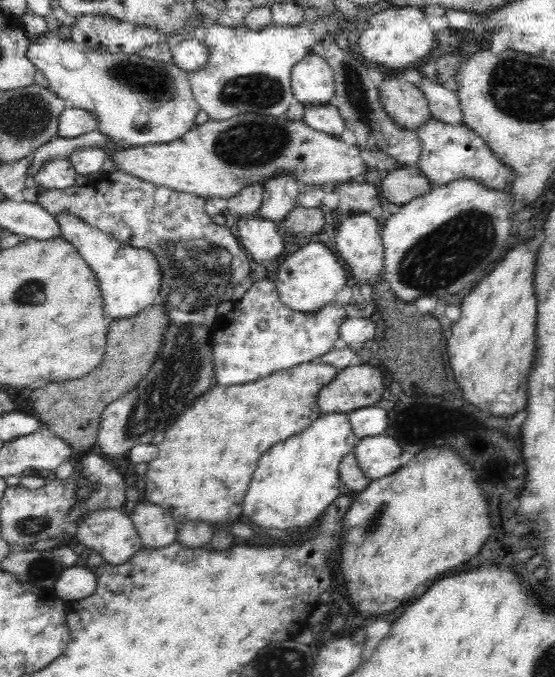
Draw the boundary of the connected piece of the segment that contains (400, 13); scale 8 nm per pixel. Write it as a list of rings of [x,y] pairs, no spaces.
[[[390,7],[374,13],[360,33],[358,46],[364,62],[374,62],[390,70],[402,70],[432,50],[437,24],[422,7]]]

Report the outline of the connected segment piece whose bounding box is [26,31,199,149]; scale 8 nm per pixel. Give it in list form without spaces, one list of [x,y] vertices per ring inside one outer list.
[[[57,31],[30,38],[26,56],[46,77],[57,98],[67,102],[67,106],[95,114],[99,131],[119,148],[166,144],[195,126],[199,108],[191,92],[189,73],[173,62],[136,54],[100,53],[60,36]]]

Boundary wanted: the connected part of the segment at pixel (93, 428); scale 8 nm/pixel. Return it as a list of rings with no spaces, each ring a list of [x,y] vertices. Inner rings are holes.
[[[163,305],[147,307],[130,319],[109,321],[107,348],[101,364],[78,380],[54,382],[34,390],[30,396],[34,416],[40,423],[47,424],[56,437],[67,442],[74,456],[88,451],[97,440],[98,423],[107,405],[134,390],[150,372],[156,354],[163,346],[163,333],[170,323]]]

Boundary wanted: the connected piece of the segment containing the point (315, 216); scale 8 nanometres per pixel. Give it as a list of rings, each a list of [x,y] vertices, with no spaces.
[[[296,204],[282,221],[282,226],[288,233],[304,238],[318,232],[324,224],[324,213],[319,207],[306,208]]]

